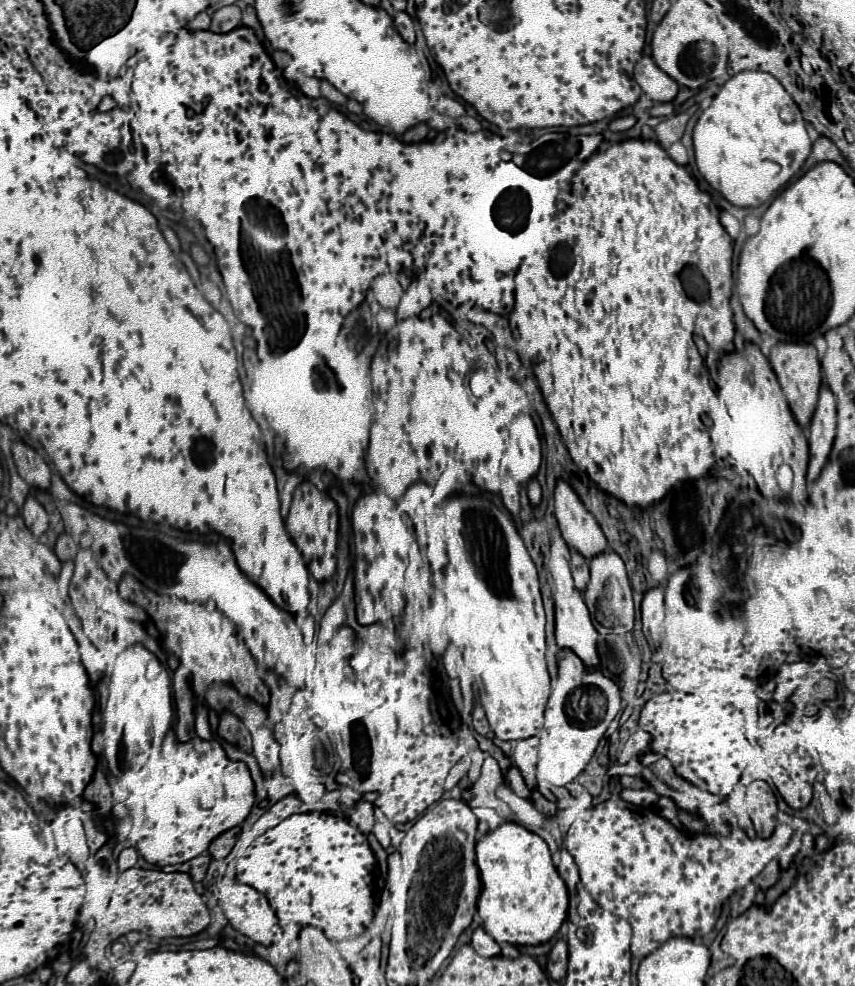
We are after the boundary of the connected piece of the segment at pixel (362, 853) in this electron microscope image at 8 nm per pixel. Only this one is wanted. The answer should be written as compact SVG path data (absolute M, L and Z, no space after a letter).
M313 811L301 815L289 815L277 827L257 837L253 845L235 863L237 879L255 887L269 899L269 905L279 917L279 925L287 937L295 937L303 925L319 927L329 939L345 939L361 933L373 919L373 869L377 861L367 837L357 831L349 821L331 813Z

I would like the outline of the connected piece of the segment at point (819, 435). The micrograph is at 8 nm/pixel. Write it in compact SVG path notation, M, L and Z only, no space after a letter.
M821 387L819 403L811 419L809 435L809 471L807 481L813 483L827 463L835 439L835 397L827 387Z

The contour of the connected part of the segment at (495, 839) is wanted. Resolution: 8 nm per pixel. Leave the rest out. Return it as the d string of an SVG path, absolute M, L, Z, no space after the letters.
M505 821L477 841L475 861L481 879L481 893L475 913L479 913L485 931L497 943L539 945L549 941L563 925L569 895L551 856L547 843L537 833L511 821Z

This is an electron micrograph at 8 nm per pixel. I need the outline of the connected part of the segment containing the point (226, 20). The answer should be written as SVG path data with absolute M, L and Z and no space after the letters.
M229 5L229 7L221 7L219 11L215 11L209 31L229 33L229 31L237 29L239 25L241 25L241 9L237 5Z

